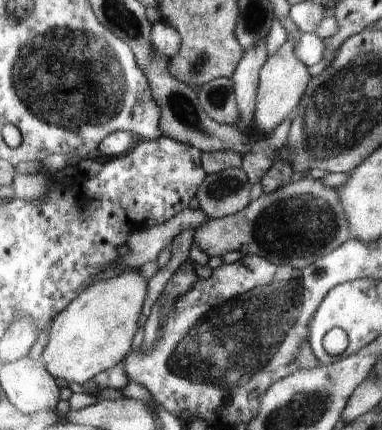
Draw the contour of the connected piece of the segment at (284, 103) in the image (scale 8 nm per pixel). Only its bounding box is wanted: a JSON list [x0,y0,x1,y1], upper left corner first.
[252,17,312,135]

